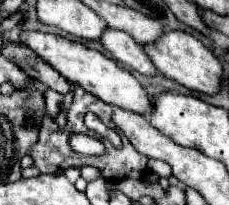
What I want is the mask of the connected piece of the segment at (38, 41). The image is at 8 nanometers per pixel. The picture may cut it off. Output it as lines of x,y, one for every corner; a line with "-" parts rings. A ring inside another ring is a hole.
25,31
21,35
21,41
25,45
29,45
39,57
43,57
51,67
55,67
67,81
81,85
85,91
93,93
103,103
117,105
125,111
139,113
139,115
145,115
145,117
151,115
151,97
149,97
149,93
139,85
139,81
125,67
119,67
119,63
105,57
101,51
87,49
85,45
69,41
65,37
47,35
47,33
39,33
39,31

